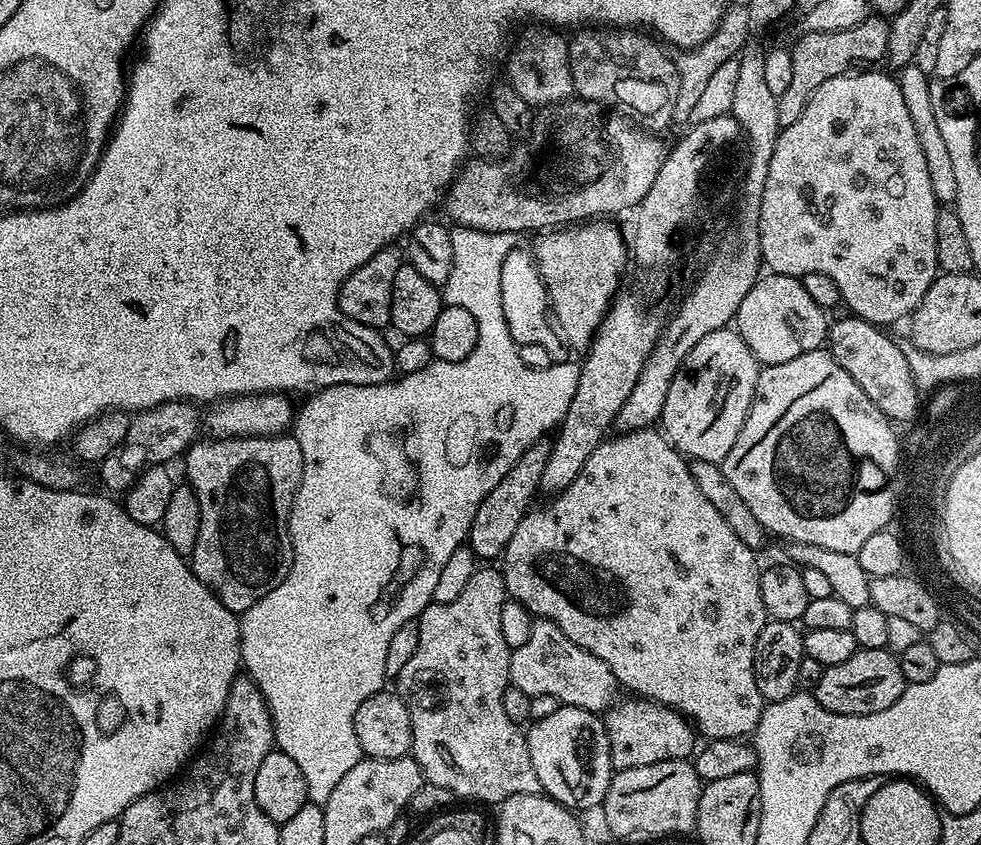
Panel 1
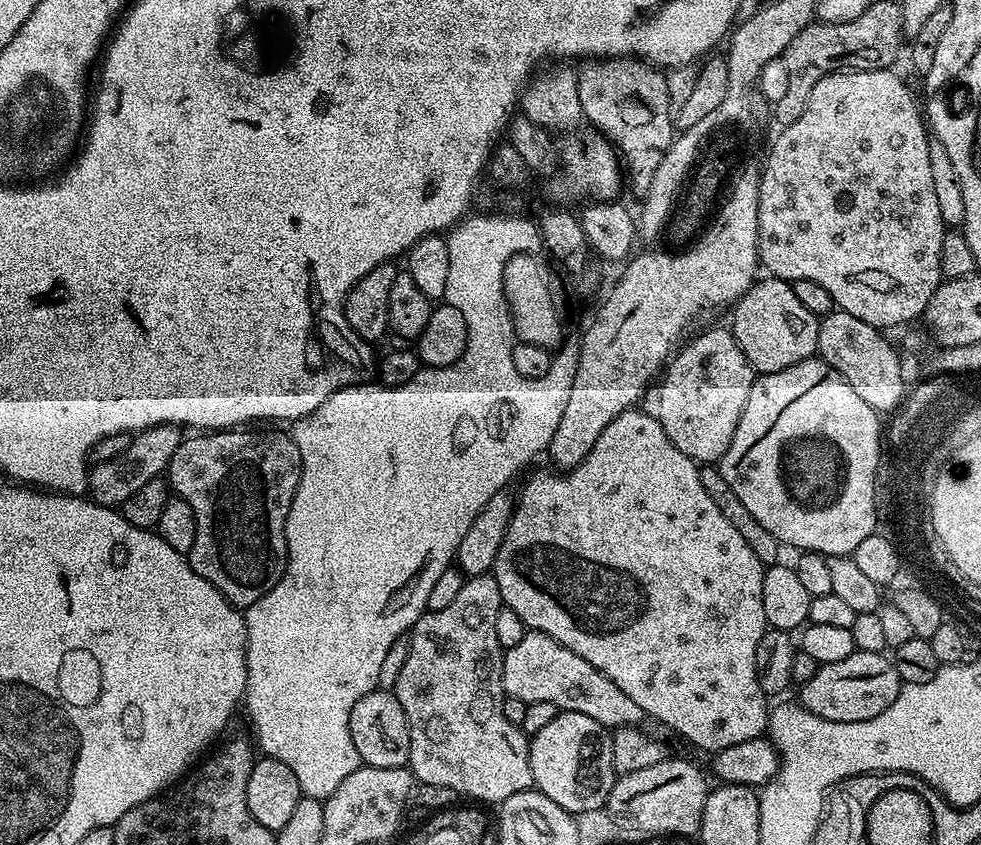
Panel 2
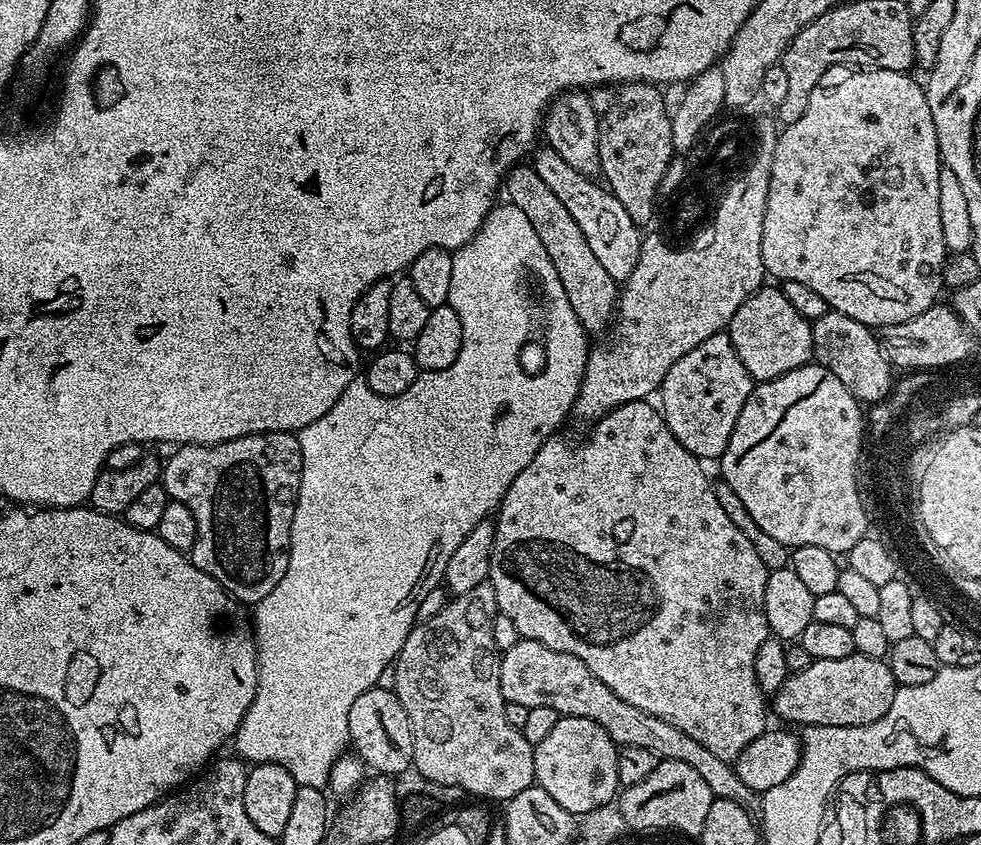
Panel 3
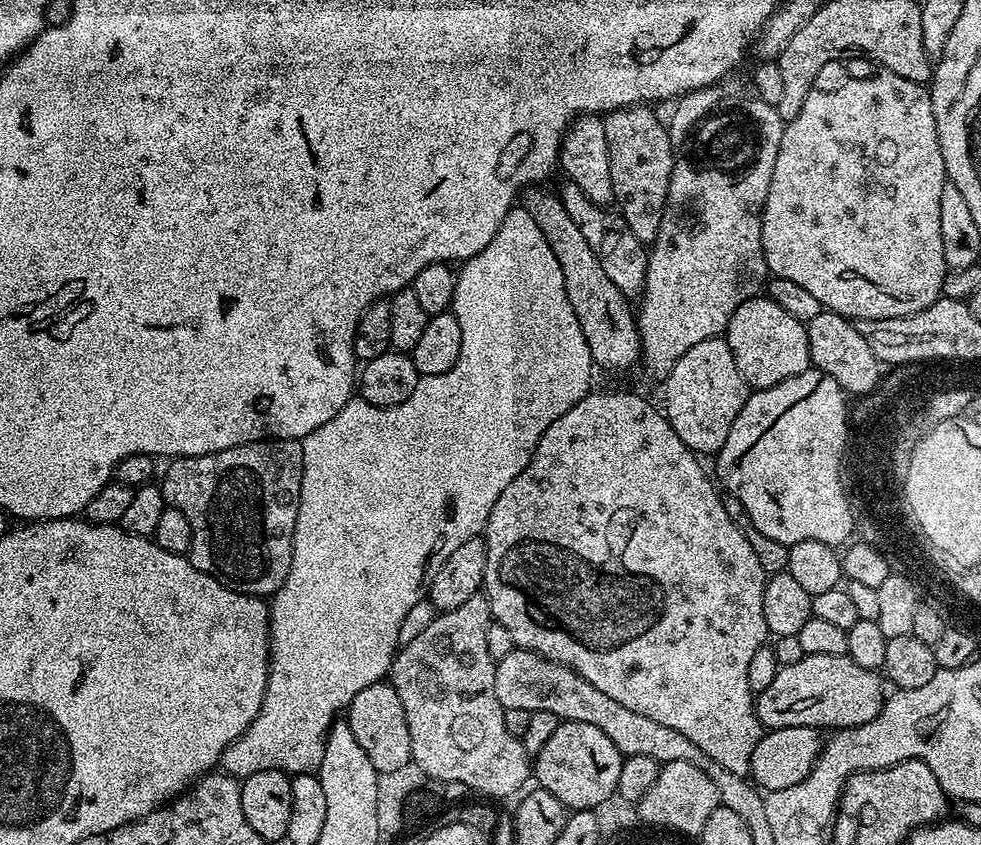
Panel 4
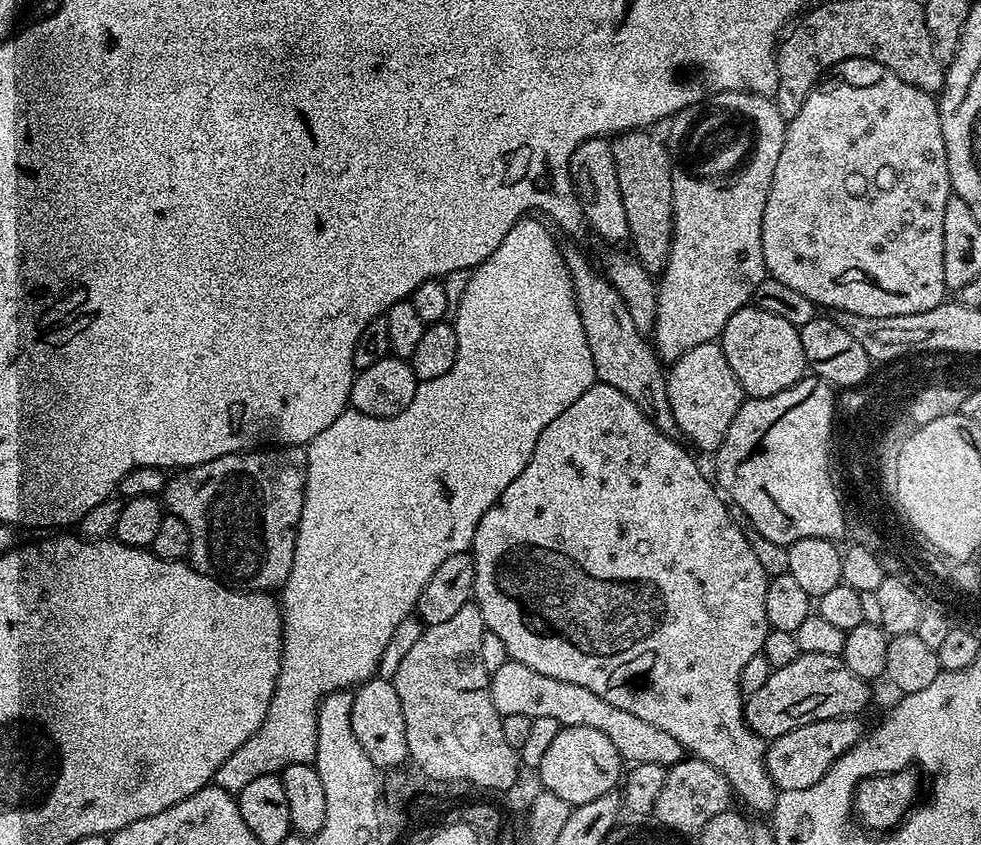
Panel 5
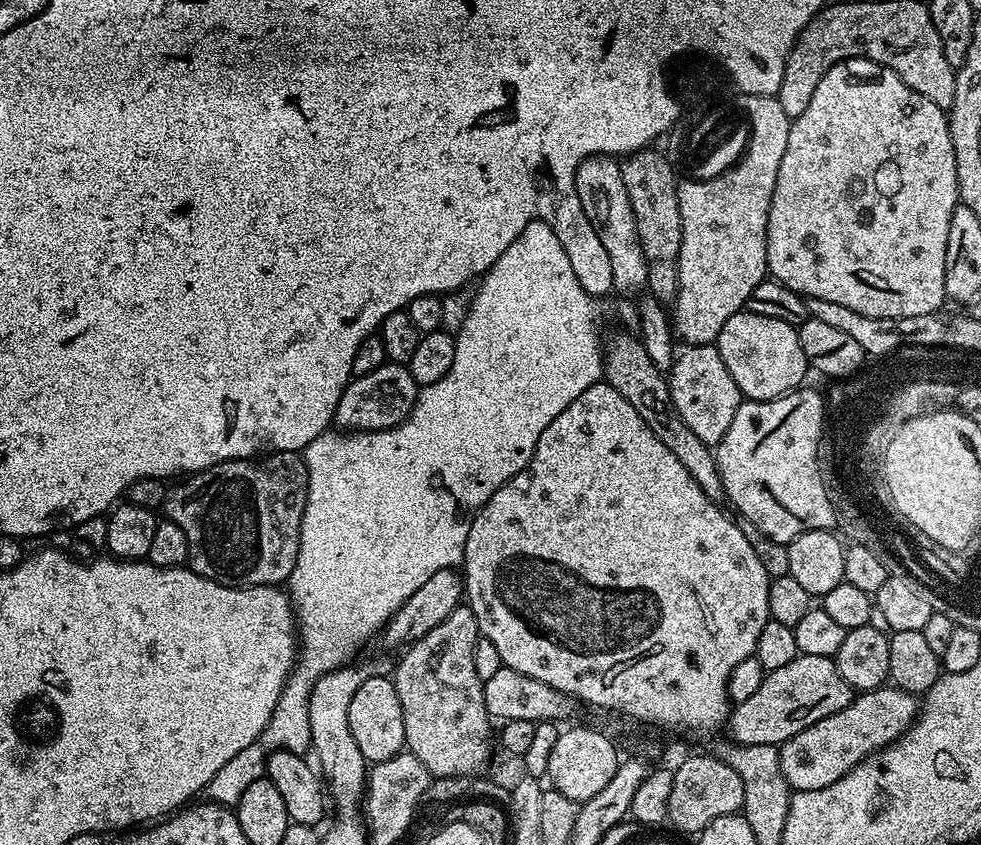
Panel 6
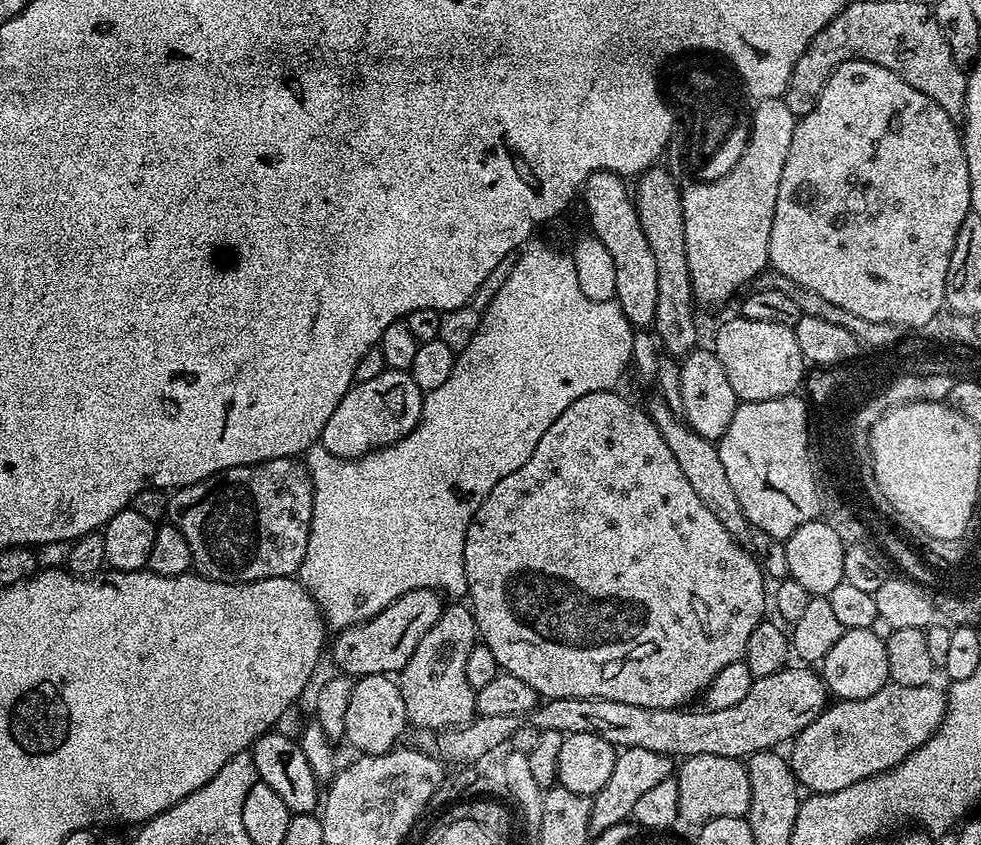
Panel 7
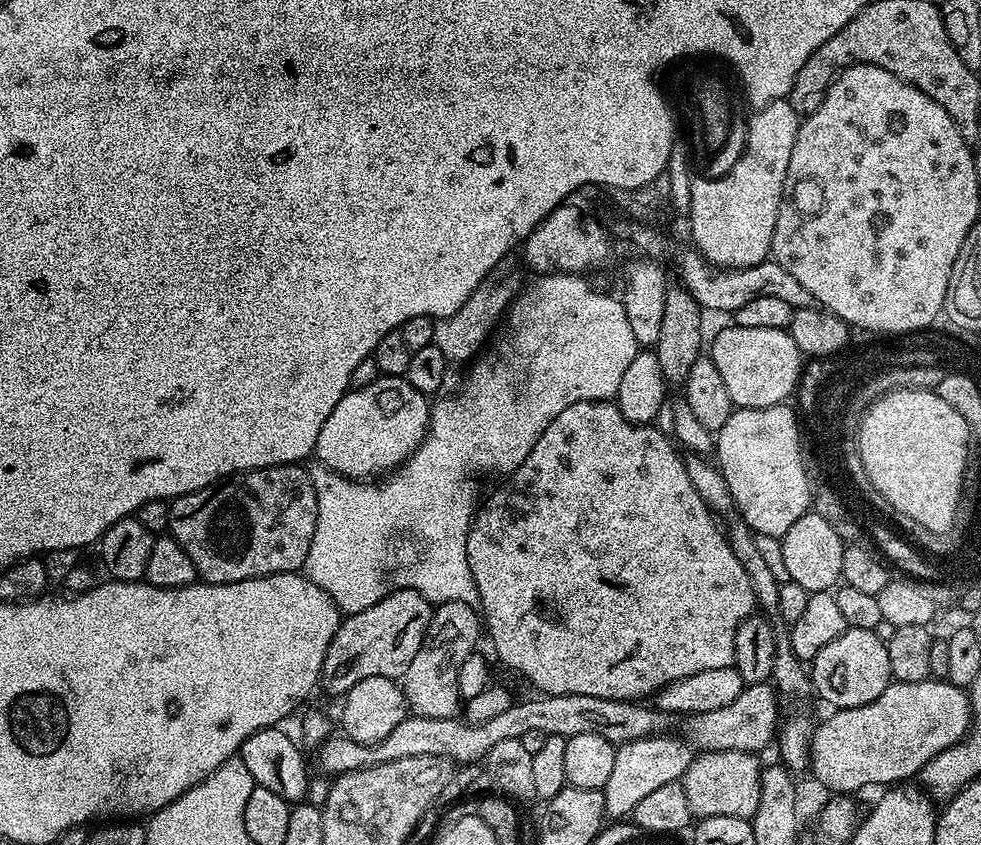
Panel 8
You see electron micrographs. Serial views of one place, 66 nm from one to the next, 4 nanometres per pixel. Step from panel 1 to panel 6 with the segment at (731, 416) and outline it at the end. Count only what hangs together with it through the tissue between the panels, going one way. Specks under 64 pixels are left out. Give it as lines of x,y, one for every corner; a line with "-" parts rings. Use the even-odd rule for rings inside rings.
715,343
693,344
683,350
673,360
672,371
667,375
672,401
682,422
690,426
697,438
710,446
718,445
726,430
730,430
730,422
734,422
734,414
742,403
740,391
734,378
730,378
730,370
726,370
726,362
722,362

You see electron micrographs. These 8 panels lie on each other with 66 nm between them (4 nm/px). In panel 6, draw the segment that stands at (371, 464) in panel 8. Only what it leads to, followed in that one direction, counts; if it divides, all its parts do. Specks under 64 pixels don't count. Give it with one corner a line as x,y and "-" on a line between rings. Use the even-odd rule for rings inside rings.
386,362
370,374
362,374
348,381
336,407
335,427
340,430
377,432
398,426
412,412
418,385
402,364

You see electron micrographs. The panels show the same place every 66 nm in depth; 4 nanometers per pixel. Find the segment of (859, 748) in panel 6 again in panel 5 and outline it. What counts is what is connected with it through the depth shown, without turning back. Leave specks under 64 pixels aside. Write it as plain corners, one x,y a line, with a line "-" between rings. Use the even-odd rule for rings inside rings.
854,716
842,718
830,718
810,722
806,726
798,726
786,734
782,734
777,740
771,741
764,750
764,765
769,778
776,783
780,792
786,790
806,790
806,786
814,786
850,750
860,741
862,729
861,721

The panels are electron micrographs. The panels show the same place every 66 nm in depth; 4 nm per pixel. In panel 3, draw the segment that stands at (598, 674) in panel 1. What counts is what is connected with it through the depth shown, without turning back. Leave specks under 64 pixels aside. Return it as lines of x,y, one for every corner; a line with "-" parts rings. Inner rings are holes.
521,638
501,655
500,685
507,702
518,702
518,706
529,709
550,706
550,710
558,710
561,716
590,718
590,722
598,722
598,726
610,734
617,746
650,750
650,754
660,760
686,762
686,766
702,774
702,779
706,781
706,786
710,786
715,799
738,802
747,809
757,803
757,793
752,792
750,786
742,782
742,778
738,778
735,767
729,761
718,758
718,754
710,754
706,746
694,742
690,734
682,734
678,726
670,726
670,722
662,722
662,718
654,718
654,714
646,714
646,710
638,710
638,706
622,702
622,698
618,698
618,694
614,694
606,682
594,678
586,662
574,658
574,654
550,650
550,646
542,646
542,642

